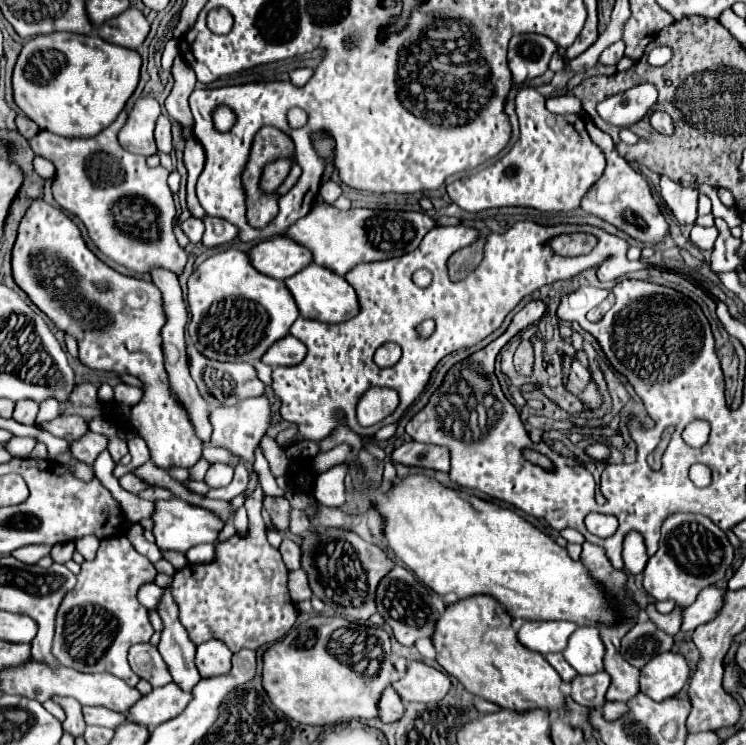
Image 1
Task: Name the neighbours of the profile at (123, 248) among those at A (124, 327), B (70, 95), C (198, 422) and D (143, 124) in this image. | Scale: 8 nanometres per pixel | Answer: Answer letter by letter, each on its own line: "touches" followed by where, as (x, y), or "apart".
A: touches (64, 210)
B: touches (80, 137)
C: touches (164, 268)
D: touches (121, 144)

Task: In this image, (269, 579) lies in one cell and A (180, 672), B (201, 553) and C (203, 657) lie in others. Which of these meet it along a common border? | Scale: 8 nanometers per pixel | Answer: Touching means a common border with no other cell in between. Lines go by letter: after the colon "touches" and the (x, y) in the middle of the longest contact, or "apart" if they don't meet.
A: touches (179, 618)
B: touches (207, 562)
C: touches (220, 640)

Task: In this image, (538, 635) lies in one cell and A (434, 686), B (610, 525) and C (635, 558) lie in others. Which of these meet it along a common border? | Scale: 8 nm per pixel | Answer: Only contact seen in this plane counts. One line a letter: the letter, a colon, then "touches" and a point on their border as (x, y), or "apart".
A: apart
B: apart
C: apart

